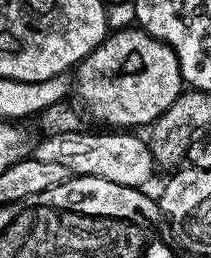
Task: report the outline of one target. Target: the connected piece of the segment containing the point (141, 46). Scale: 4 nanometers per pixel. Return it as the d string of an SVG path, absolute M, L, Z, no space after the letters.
M127 28L107 33L106 38L89 56L76 67L76 77L72 82L72 90L80 101L86 105L85 113L103 122L106 128L138 128L149 127L163 114L171 104L183 93L184 83L180 64L174 49L166 42L156 40L151 34L145 34L140 28Z

